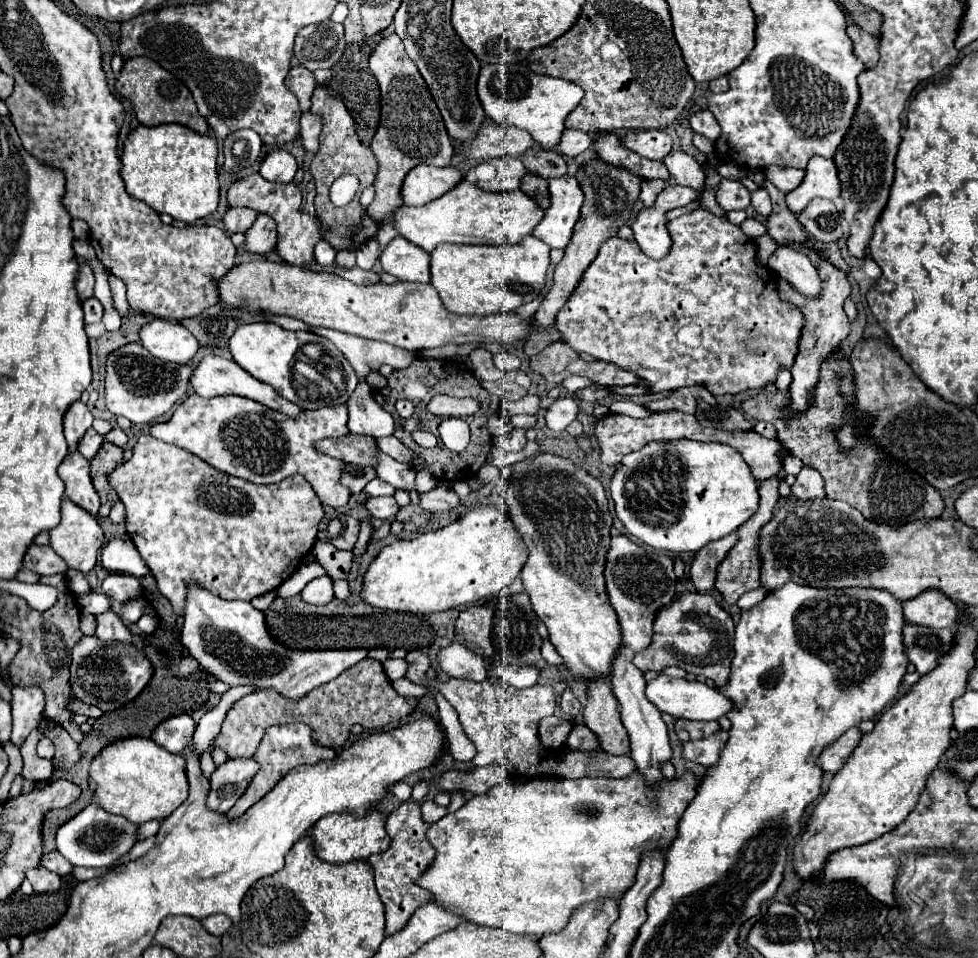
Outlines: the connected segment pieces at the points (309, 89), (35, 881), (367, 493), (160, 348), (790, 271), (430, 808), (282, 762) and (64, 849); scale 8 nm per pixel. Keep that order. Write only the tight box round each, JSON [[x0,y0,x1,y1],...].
[[286,65,316,111],[26,867,60,893],[362,477,395,499],[140,319,198,363],[768,245,820,295],[422,801,448,823],[226,723,334,819],[56,803,138,867]]

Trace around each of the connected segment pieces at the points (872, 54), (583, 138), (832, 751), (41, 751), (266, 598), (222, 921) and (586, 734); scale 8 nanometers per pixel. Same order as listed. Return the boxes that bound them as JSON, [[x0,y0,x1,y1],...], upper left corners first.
[[846,25,878,69],[560,129,592,157],[818,727,864,773],[38,737,54,759],[254,591,278,611],[202,915,232,935],[568,725,602,753]]

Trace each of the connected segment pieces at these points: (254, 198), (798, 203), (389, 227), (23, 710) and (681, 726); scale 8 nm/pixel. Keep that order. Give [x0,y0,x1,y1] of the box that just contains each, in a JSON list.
[[228,173,322,265],[786,157,840,211],[378,219,398,249],[12,687,44,747],[676,719,720,743]]

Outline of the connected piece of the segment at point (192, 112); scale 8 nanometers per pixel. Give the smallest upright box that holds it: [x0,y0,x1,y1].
[116,57,208,133]

